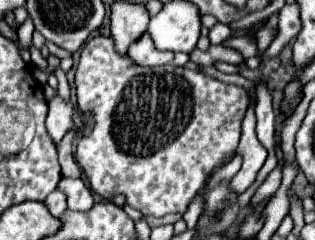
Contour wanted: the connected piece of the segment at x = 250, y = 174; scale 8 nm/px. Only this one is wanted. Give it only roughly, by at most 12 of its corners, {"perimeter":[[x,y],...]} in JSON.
{"perimeter":[[256,91],[241,126],[236,153],[242,167],[232,189],[244,193],[254,183],[268,152],[256,136]]}

